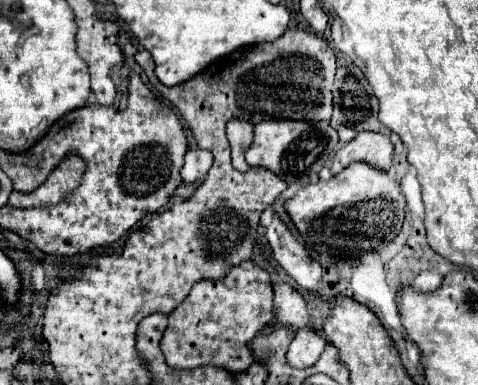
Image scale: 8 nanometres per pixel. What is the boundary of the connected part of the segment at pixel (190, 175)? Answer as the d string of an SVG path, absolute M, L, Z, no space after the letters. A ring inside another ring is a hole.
M189 148L185 154L185 164L181 168L181 178L183 182L197 182L207 174L209 168L211 168L211 154L199 148Z

